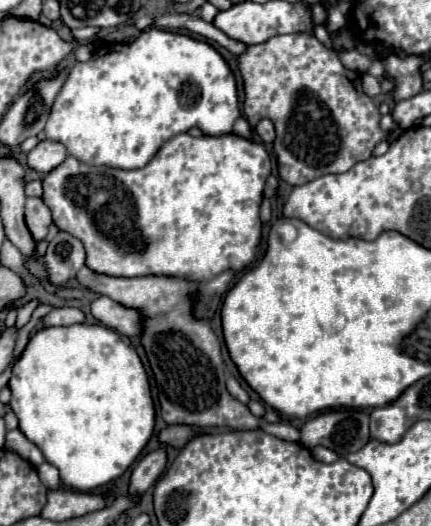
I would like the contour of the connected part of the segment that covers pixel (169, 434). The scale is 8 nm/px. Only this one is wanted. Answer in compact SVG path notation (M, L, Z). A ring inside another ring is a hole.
M172 425L160 433L160 441L174 447L182 447L190 437L192 437L192 429L186 425Z

